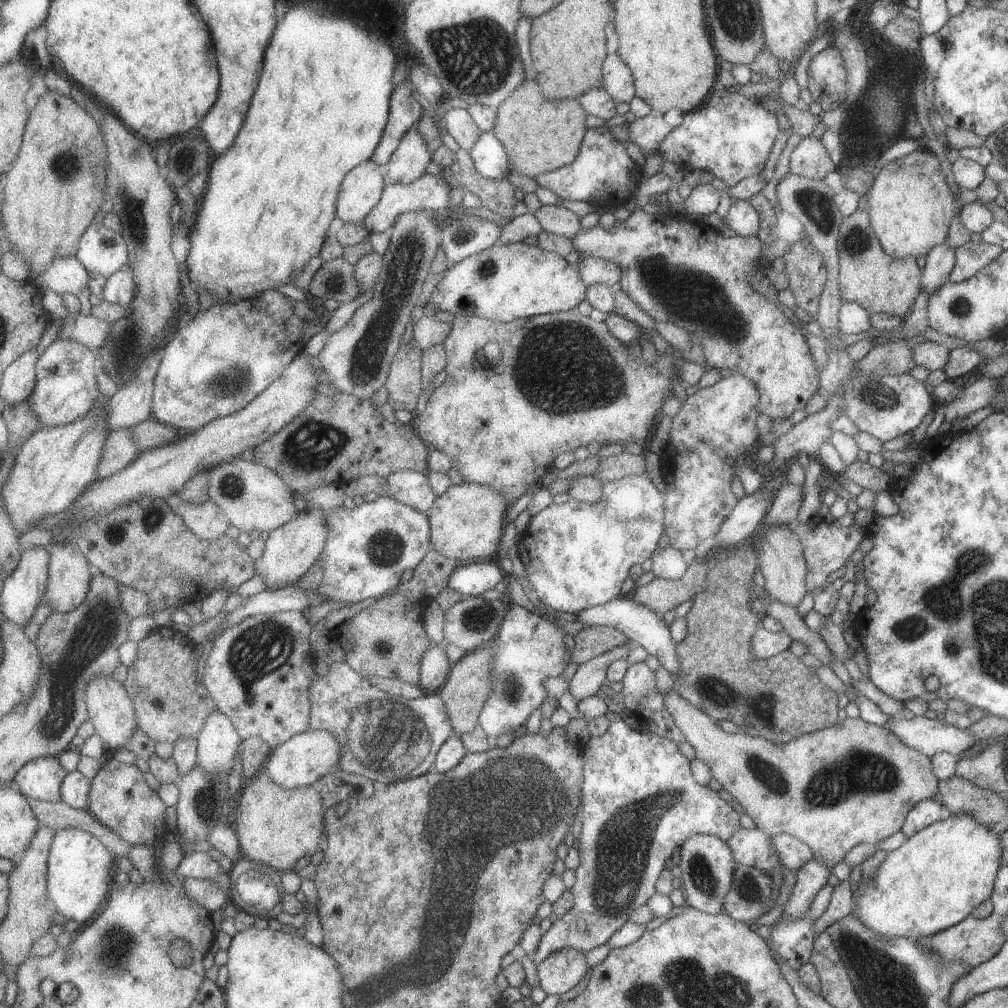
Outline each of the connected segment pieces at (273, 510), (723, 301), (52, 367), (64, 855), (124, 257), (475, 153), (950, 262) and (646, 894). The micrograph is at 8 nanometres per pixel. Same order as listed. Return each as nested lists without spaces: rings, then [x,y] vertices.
[[[236,457],[212,469],[210,497],[230,518],[231,525],[239,530],[252,532],[255,529],[263,536],[284,527],[300,514],[296,509],[295,492],[277,471]]]
[[[640,205],[624,221],[616,221],[615,226],[611,230],[606,230],[602,226],[597,225],[592,229],[581,229],[580,235],[574,239],[575,246],[578,252],[588,257],[597,257],[608,261],[614,261],[622,270],[620,288],[626,292],[653,320],[669,321],[684,328],[691,336],[694,336],[697,345],[703,347],[705,360],[716,369],[730,368],[734,373],[741,373],[750,378],[759,391],[759,406],[757,407],[761,414],[769,416],[771,419],[788,419],[795,411],[805,410],[808,402],[815,396],[819,388],[819,371],[811,354],[810,346],[807,344],[807,339],[803,332],[794,326],[783,312],[779,310],[774,303],[764,299],[760,294],[757,294],[748,285],[749,272],[754,269],[762,269],[764,264],[759,264],[758,259],[761,258],[761,250],[763,242],[758,236],[742,237],[739,235],[732,238],[724,238],[712,226],[709,226],[703,218],[692,220],[686,212],[676,214],[666,212],[663,214],[647,214],[640,209]]]
[[[59,337],[45,350],[37,367],[39,384],[29,399],[42,427],[60,427],[77,422],[98,406],[101,393],[96,378],[97,364],[96,352],[75,339]]]
[[[80,828],[60,830],[49,861],[49,892],[59,913],[70,922],[92,922],[110,900],[118,857],[102,840]]]
[[[92,224],[82,238],[78,258],[92,274],[110,278],[129,267],[131,249],[124,234]]]
[[[494,131],[483,133],[470,152],[480,173],[488,179],[504,180],[508,168],[512,168],[508,150]]]
[[[947,239],[928,252],[926,266],[922,270],[921,287],[929,296],[939,290],[940,286],[949,283],[949,274],[955,266],[956,249]]]
[[[625,720],[610,722],[609,728],[598,737],[591,737],[583,748],[582,800],[579,816],[582,824],[580,834],[580,866],[577,868],[577,884],[571,892],[576,896],[576,907],[567,915],[559,917],[552,928],[545,932],[538,953],[533,957],[539,966],[552,954],[565,949],[582,953],[600,947],[620,929],[636,908],[648,903],[656,892],[656,882],[666,860],[674,848],[694,834],[715,835],[721,840],[728,838],[739,828],[740,816],[734,808],[718,796],[709,786],[701,786],[691,772],[688,761],[672,740],[644,734],[630,728]]]

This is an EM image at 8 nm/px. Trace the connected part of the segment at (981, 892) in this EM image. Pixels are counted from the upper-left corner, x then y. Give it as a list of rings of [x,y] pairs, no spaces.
[[[952,815],[947,820],[937,821],[922,831],[915,833],[912,837],[908,837],[898,848],[893,852],[887,852],[885,860],[877,869],[873,879],[867,881],[858,881],[854,884],[853,890],[853,912],[851,913],[865,928],[872,930],[876,935],[887,937],[888,939],[896,939],[903,937],[910,941],[918,942],[925,937],[936,935],[938,932],[947,930],[960,922],[963,922],[982,902],[991,899],[993,894],[994,882],[996,874],[1001,868],[1001,841],[999,835],[993,834],[989,827],[983,826],[975,822],[971,815]]]

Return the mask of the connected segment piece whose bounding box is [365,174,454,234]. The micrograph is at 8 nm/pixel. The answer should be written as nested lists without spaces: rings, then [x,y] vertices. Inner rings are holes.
[[[426,174],[423,178],[416,180],[413,184],[388,184],[379,207],[368,216],[365,221],[369,231],[374,233],[392,232],[397,224],[398,218],[407,213],[417,211],[444,211],[452,206],[452,185],[448,184],[443,177]]]

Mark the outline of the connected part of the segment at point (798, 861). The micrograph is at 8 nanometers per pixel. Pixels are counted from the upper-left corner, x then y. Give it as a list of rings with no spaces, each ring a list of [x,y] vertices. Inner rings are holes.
[[[783,833],[773,835],[771,840],[782,865],[788,869],[798,871],[804,864],[815,858],[808,844],[796,838],[796,836]]]

